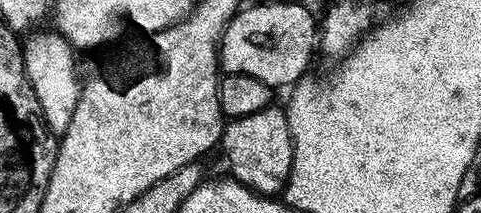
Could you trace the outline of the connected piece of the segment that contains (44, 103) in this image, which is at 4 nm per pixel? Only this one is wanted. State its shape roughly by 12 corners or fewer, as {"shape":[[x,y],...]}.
{"shape":[[57,31],[22,47],[46,126],[66,131],[82,88]]}

